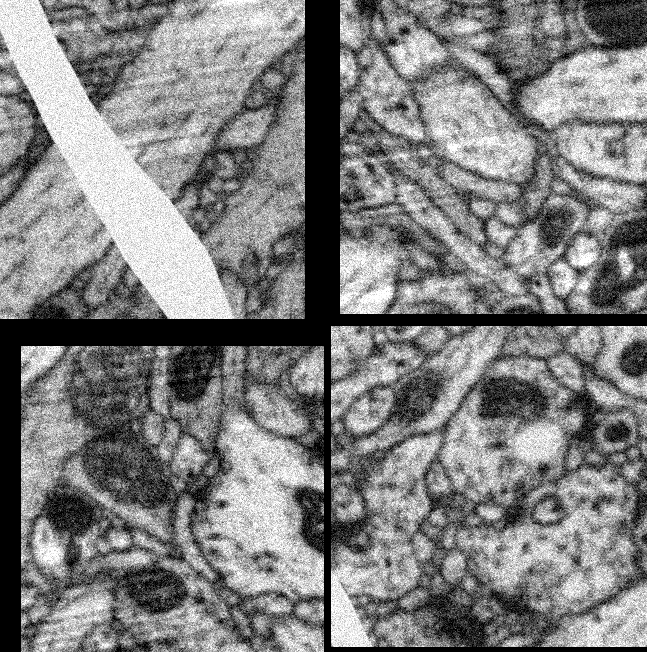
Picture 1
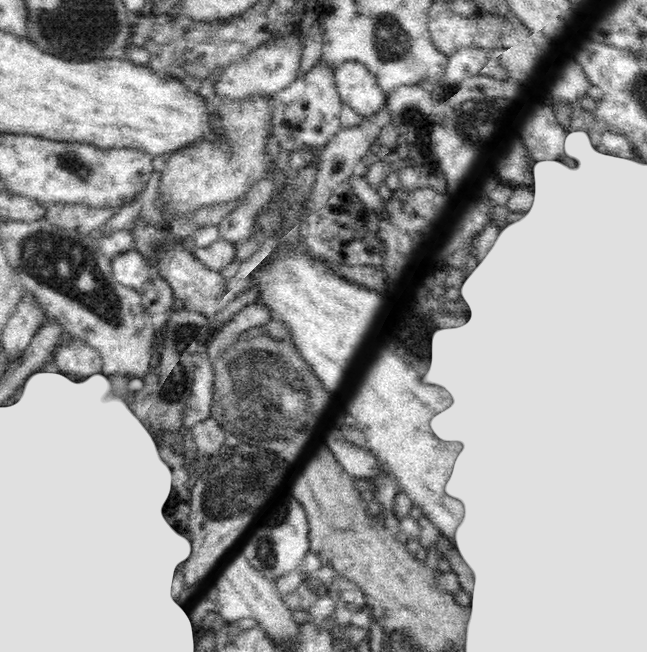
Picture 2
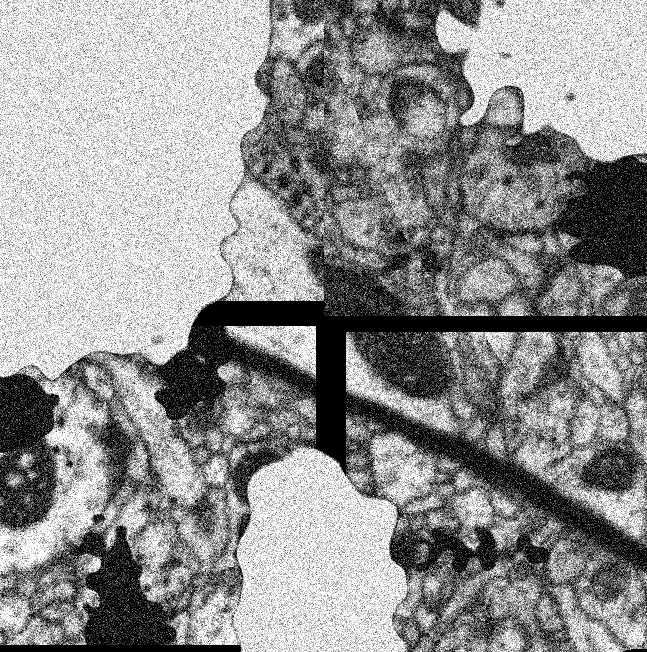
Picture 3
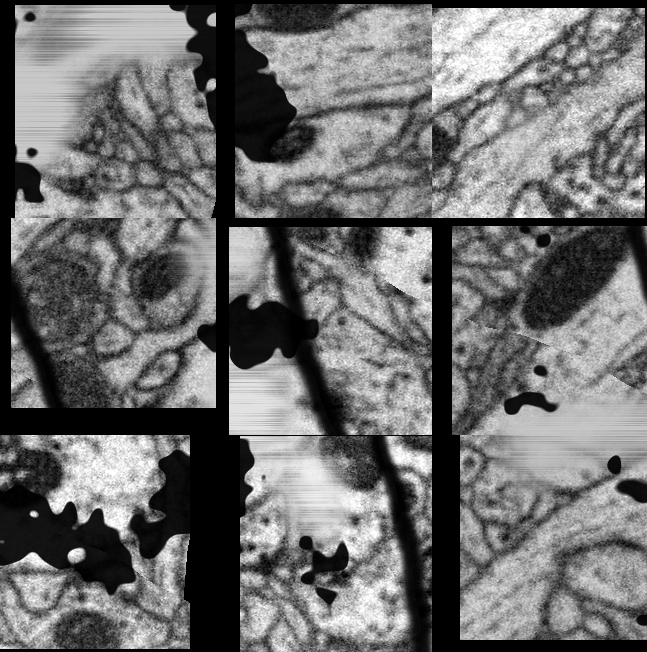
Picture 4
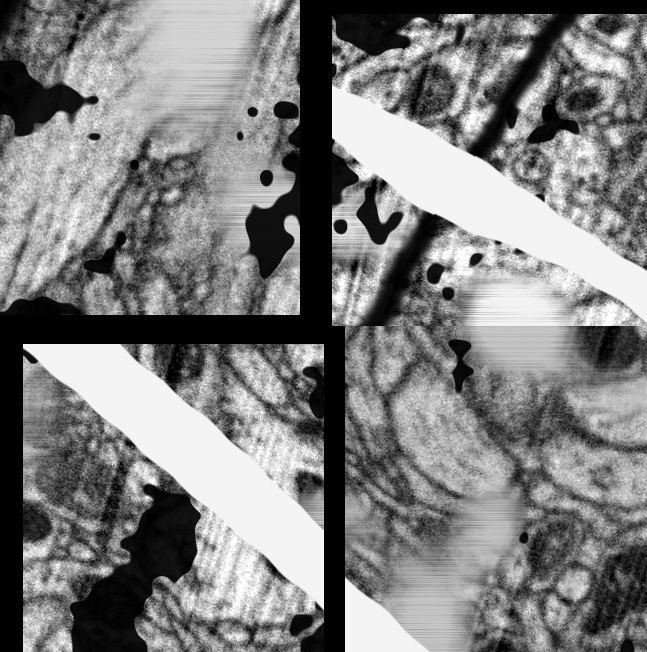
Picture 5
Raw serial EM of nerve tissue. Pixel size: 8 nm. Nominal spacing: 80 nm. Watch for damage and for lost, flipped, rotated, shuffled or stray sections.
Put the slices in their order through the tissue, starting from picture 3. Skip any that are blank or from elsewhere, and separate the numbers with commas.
3, 4, 2, 1, 5

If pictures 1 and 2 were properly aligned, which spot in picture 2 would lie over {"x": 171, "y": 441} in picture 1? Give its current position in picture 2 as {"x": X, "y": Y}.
{"x": 191, "y": 450}

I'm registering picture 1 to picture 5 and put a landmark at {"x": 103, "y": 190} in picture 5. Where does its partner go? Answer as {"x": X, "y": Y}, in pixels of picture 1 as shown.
{"x": 168, "y": 178}

